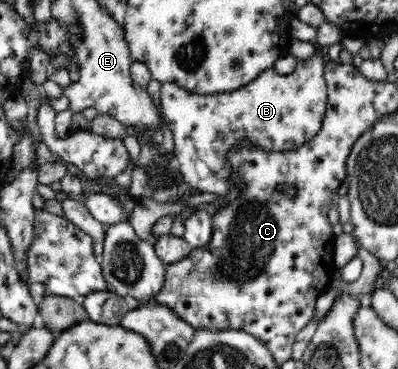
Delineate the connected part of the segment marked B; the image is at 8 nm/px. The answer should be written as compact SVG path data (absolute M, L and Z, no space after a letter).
M317 48L309 60L299 60L294 72L279 75L274 69L265 70L253 82L249 82L239 90L201 96L193 94L173 83L161 83L157 96L162 118L169 126L175 140L175 165L184 188L194 193L212 193L224 196L233 186L239 186L241 178L227 178L236 175L235 170L227 165L227 152L241 138L254 140L255 144L268 150L297 150L305 142L312 140L322 128L326 111L326 84L324 64L327 61L322 49Z

